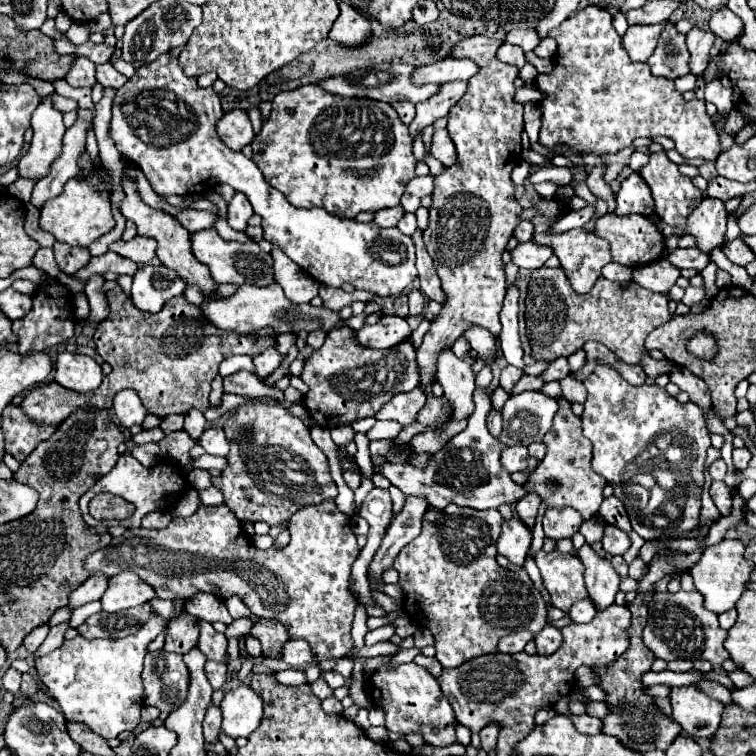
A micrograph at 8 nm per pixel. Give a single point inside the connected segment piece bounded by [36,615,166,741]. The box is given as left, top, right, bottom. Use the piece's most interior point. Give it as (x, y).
(96, 684)

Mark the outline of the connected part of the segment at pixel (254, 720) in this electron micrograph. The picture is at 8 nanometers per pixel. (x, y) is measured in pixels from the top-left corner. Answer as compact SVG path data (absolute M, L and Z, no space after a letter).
M242 683L240 687L228 691L220 707L224 713L222 729L232 739L240 735L250 735L254 729L260 727L264 705L262 697L250 685Z

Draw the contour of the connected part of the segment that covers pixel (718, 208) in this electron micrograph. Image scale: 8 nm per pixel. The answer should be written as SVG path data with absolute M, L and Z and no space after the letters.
M704 197L704 201L688 215L684 229L664 229L662 221L657 226L665 238L671 235L692 235L696 239L696 247L710 255L710 251L722 247L726 239L726 217L728 211L724 209L724 203L720 199Z

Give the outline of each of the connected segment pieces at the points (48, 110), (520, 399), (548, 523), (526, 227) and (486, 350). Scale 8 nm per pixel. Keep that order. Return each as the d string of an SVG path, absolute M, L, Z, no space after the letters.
M50 97L40 103L32 115L34 139L28 153L18 161L18 177L40 181L50 173L50 165L62 153L62 135L66 131L62 113L52 107Z
M524 391L512 395L504 409L504 429L500 441L504 445L530 445L542 441L552 429L552 419L558 413L558 401L542 391Z
M546 509L542 525L544 525L544 533L546 537L552 539L564 539L564 537L572 537L578 527L582 525L582 517L580 513L576 513L576 509Z
M522 221L522 223L518 223L516 229L514 229L514 237L518 239L518 243L522 243L522 241L530 241L530 239L532 239L532 225L530 225L530 221Z
M472 327L470 331L464 333L472 345L474 351L478 351L478 355L488 363L488 365L494 365L492 361L492 355L496 353L496 339L492 333L488 333L486 329L480 329L480 327Z

